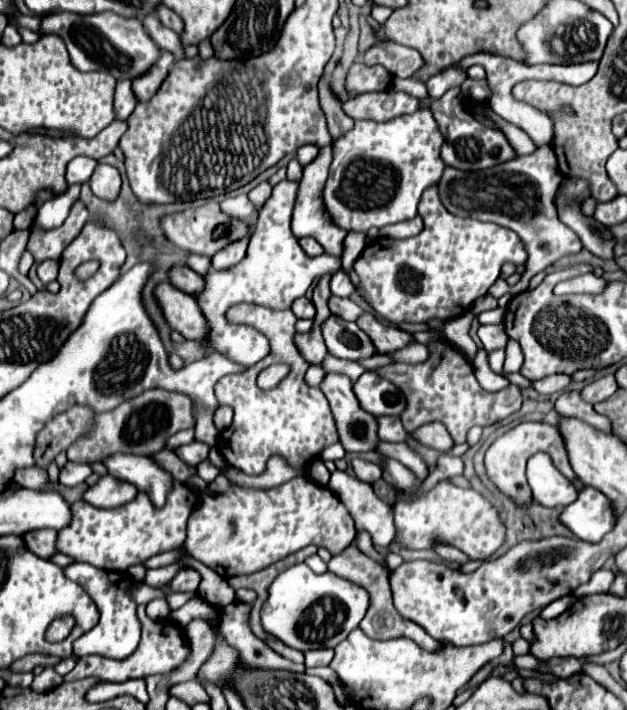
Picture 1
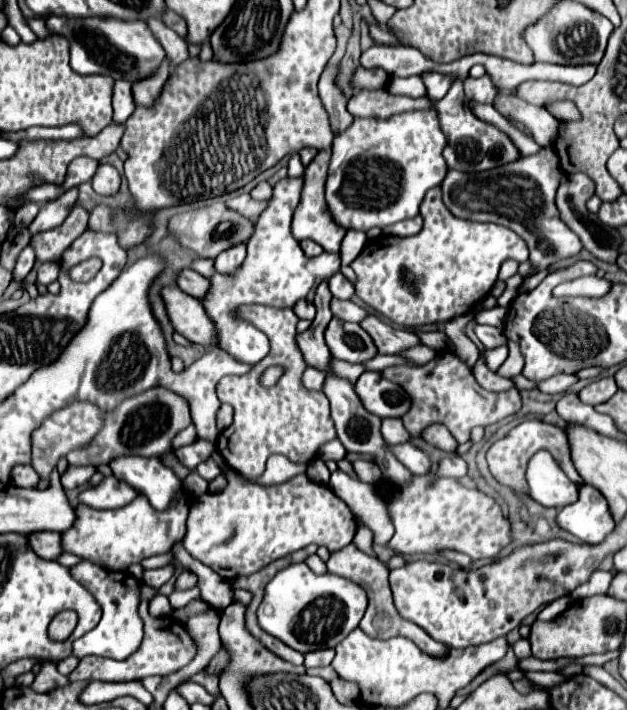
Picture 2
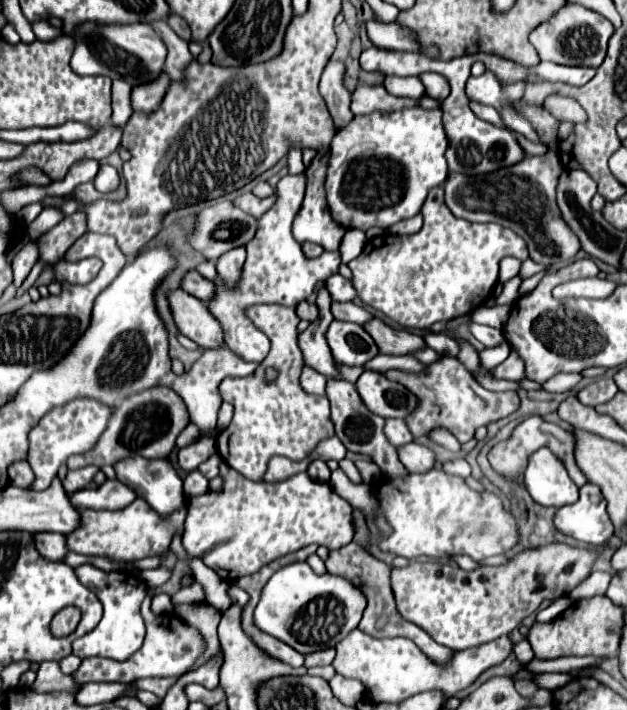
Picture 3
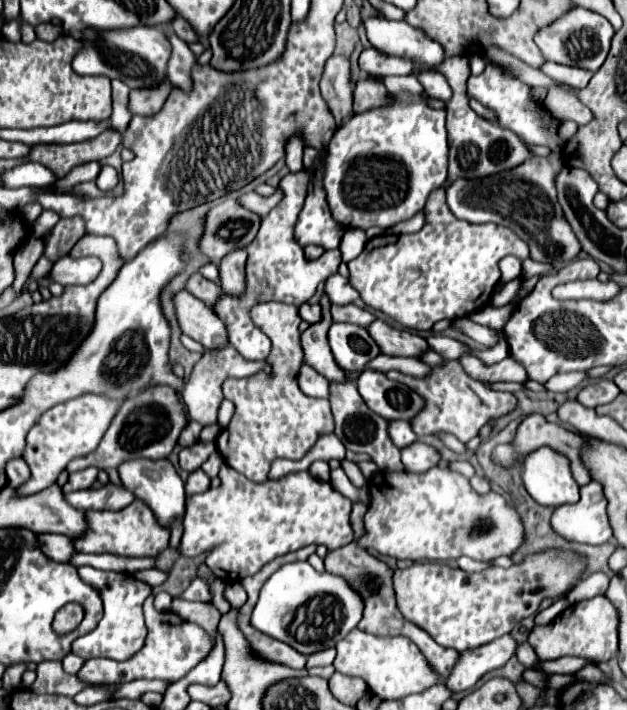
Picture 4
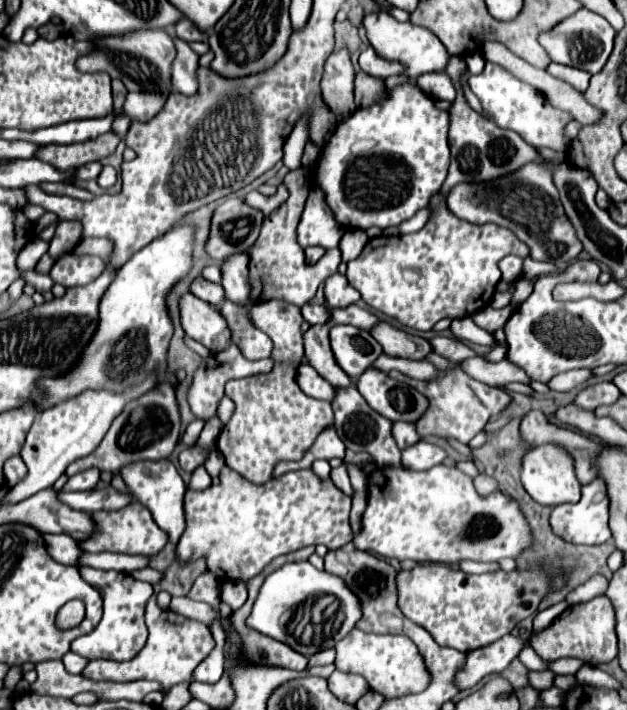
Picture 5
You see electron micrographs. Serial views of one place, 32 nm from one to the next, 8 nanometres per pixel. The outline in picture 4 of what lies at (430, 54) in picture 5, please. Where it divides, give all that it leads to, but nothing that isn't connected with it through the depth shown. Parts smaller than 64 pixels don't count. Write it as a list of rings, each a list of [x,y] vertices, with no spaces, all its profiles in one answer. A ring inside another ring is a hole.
[[[370,16],[364,20],[364,28],[368,32],[368,40],[370,44],[386,54],[386,56],[398,56],[398,58],[408,58],[412,64],[414,64],[414,76],[420,72],[420,70],[434,70],[436,66],[440,66],[444,60],[446,60],[446,54],[444,54],[444,48],[430,36],[424,34],[424,30],[420,28],[414,28],[410,26],[408,22],[396,22],[396,20],[388,20],[384,16]]]

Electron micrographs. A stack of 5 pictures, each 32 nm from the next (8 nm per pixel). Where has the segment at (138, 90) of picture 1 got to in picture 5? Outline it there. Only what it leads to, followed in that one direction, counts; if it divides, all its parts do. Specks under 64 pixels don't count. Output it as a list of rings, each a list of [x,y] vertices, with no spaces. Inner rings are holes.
[[[130,92],[124,100],[122,114],[128,116],[130,120],[136,120],[136,122],[148,122],[150,118],[154,118],[162,110],[164,102],[166,102],[166,98],[160,94]]]

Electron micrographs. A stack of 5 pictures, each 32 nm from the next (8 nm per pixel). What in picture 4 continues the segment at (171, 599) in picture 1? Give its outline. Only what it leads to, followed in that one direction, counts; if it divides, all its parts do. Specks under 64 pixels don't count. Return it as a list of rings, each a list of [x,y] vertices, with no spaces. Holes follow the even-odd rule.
[[[196,578],[190,588],[182,594],[186,600],[202,600],[202,602],[212,602],[212,592],[210,592],[210,582],[206,578]]]

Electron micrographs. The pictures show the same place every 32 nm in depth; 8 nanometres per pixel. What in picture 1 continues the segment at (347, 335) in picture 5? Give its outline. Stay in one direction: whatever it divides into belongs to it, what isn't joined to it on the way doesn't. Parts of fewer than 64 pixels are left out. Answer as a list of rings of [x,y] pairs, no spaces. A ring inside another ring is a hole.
[[[330,316],[322,326],[322,334],[328,352],[336,358],[358,362],[362,358],[370,358],[376,354],[372,340],[364,330],[358,328],[356,322],[346,322],[338,316]]]

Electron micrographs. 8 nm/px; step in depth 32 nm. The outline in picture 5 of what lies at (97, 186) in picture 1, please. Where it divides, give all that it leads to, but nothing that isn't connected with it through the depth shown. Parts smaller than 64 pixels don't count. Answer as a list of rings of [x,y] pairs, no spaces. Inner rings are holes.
[[[104,166],[102,172],[100,172],[100,176],[98,176],[100,188],[108,188],[108,186],[112,186],[114,182],[116,182],[116,170],[114,170],[112,166]]]

